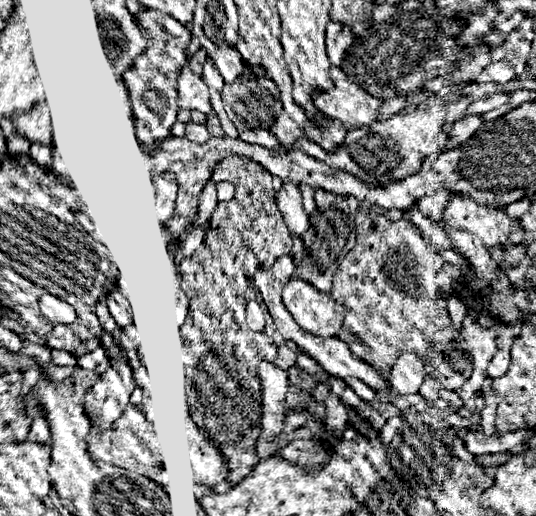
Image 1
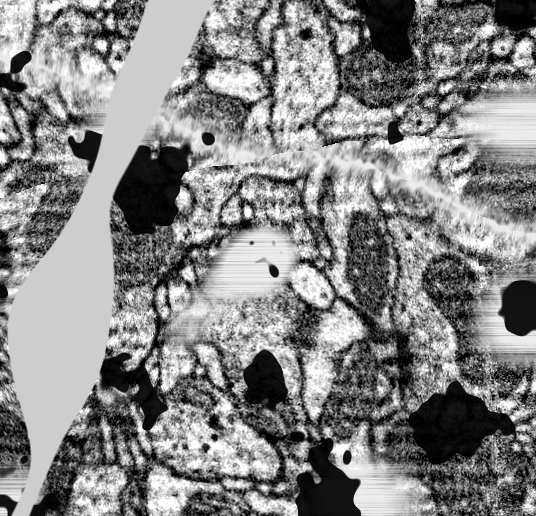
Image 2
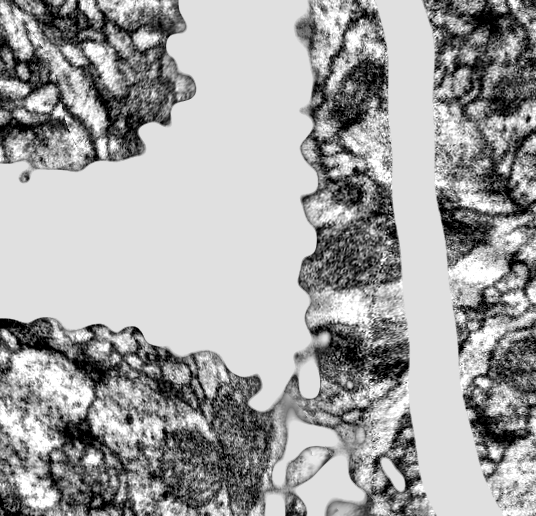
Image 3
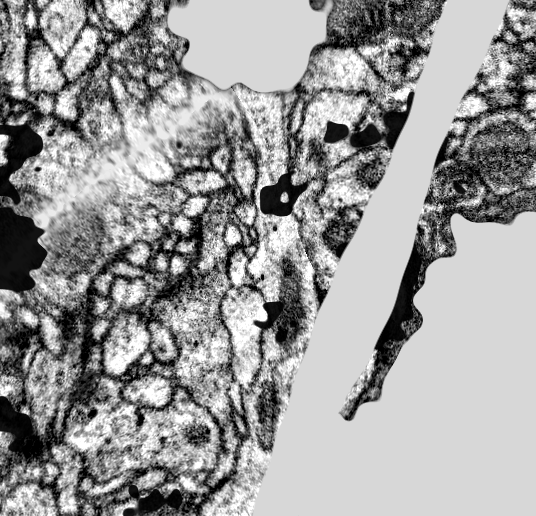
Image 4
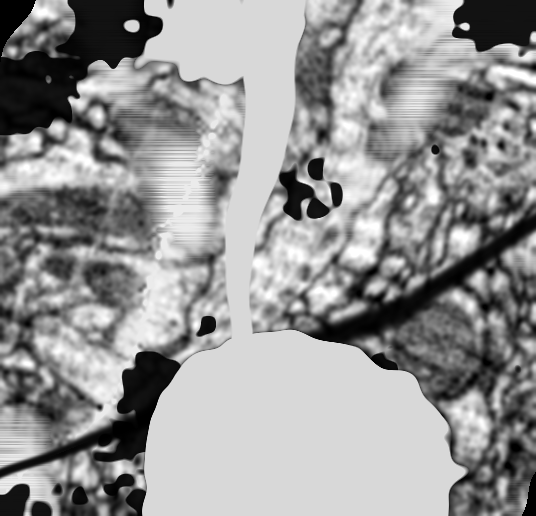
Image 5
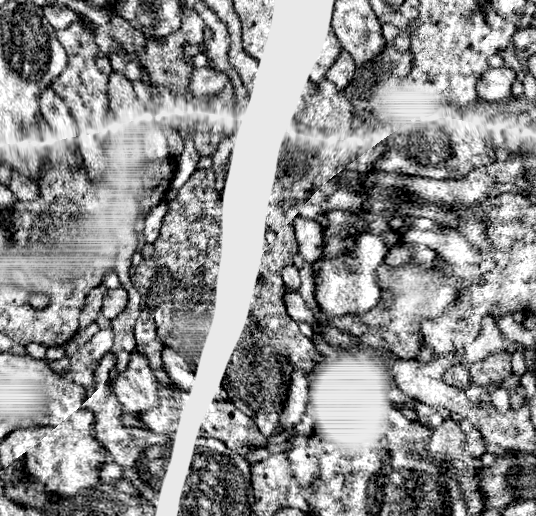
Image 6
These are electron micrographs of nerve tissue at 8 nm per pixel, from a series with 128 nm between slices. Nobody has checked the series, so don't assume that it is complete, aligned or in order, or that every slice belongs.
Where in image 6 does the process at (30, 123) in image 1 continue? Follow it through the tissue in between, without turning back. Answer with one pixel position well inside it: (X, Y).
(58, 115)

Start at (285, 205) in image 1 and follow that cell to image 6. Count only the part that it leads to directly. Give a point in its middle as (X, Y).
(310, 236)

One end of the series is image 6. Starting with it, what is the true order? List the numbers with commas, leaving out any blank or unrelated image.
6, 1, 2, 4, 5, 3

